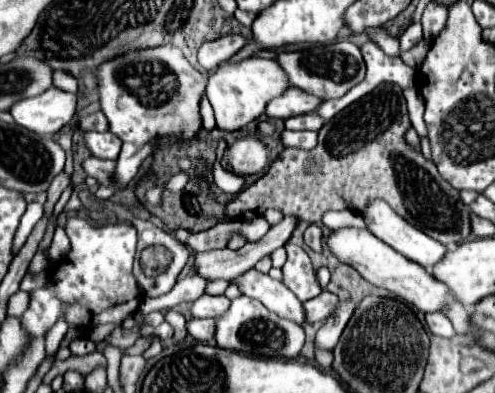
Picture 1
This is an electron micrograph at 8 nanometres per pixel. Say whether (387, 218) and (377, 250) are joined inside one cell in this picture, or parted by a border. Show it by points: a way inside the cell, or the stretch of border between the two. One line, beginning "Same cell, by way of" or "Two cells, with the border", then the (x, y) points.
Two cells, with the border (367, 229), (376, 238), (391, 246), (396, 252), (408, 258), (408, 260), (416, 262), (416, 264), (431, 271)

